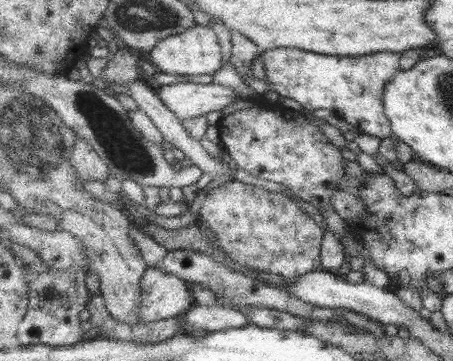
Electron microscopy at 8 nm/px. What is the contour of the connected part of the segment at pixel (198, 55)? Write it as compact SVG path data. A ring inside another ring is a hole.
M196 25L182 34L174 34L159 41L152 50L152 65L162 73L186 76L198 76L198 74L216 74L223 65L222 46L218 42L218 34L212 26Z

